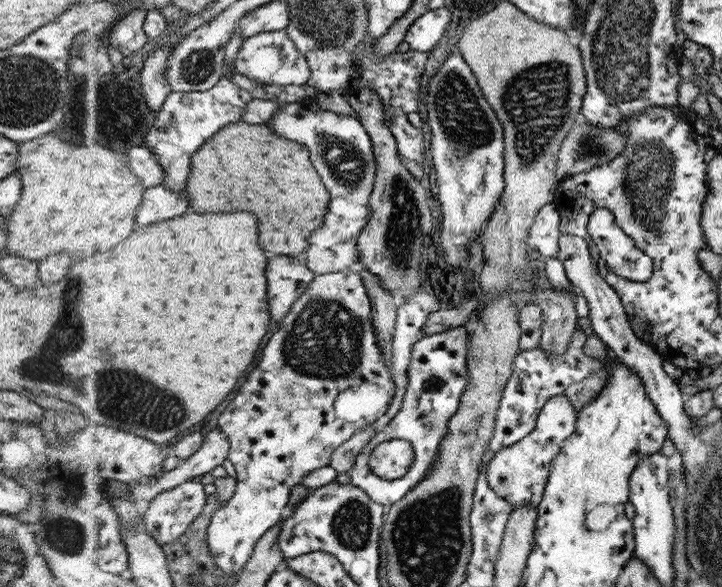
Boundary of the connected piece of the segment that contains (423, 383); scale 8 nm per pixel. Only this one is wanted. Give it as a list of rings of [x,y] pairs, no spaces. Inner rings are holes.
[[[462,326],[424,336],[414,344],[412,362],[409,366],[409,386],[397,405],[395,417],[375,434],[348,472],[351,484],[365,490],[374,502],[382,503],[388,508],[392,504],[397,504],[409,490],[424,480],[426,473],[433,468],[433,462],[440,454],[440,444],[448,433],[450,417],[460,409],[461,394],[470,383],[467,340],[469,340],[467,330]],[[395,438],[410,441],[414,460],[402,478],[384,480],[372,472],[369,465],[370,452],[376,444]]]

